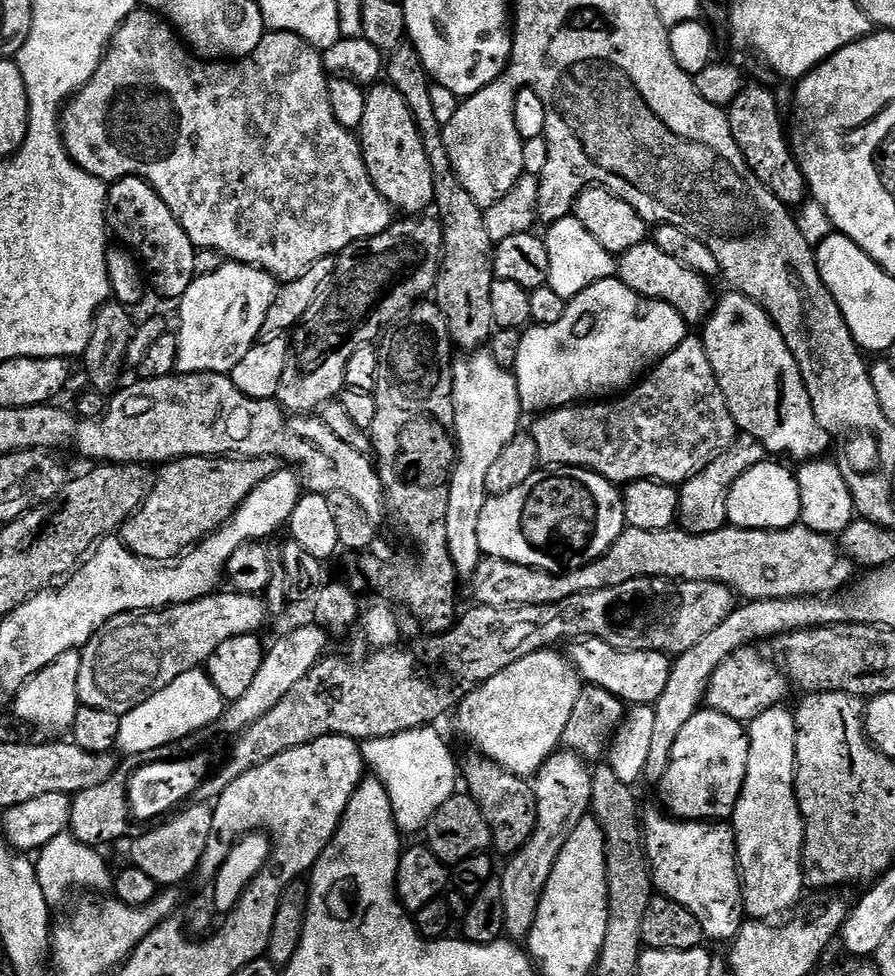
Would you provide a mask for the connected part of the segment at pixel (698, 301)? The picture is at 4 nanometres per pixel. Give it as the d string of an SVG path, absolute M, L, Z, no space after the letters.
M645 242L634 246L634 250L623 252L618 260L618 279L639 296L645 296L647 300L661 300L674 306L674 310L682 314L689 326L699 325L709 311L709 281L694 270L682 266L682 262L674 262L670 254L662 254L662 250L658 250L654 243Z

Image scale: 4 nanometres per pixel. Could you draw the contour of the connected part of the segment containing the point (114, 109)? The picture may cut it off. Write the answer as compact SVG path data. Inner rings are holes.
M137 10L124 19L112 36L94 78L90 78L90 82L65 103L62 109L64 145L72 161L94 178L115 182L123 176L141 176L160 195L162 202L170 206L174 218L197 249L218 251L237 264L254 264L280 282L297 280L314 266L314 262L345 252L356 240L382 234L394 223L392 205L382 198L366 170L359 139L349 129L343 128L338 118L334 118L334 110L330 110L329 79L321 53L292 32L269 31L262 37L258 48L243 60L205 62L189 51L164 16L154 11Z

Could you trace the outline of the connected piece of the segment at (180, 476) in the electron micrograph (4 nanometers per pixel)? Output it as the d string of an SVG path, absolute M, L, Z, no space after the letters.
M181 456L161 468L156 489L134 517L135 523L156 524L157 540L152 544L156 562L167 561L168 552L191 549L223 528L253 490L277 472L278 464L272 458Z

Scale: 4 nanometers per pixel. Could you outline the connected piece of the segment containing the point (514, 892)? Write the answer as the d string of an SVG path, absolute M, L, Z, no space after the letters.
M571 750L552 753L536 773L532 785L536 796L534 834L526 842L526 846L505 863L508 865L499 877L504 903L504 930L516 942L523 941L534 926L538 902L550 878L550 870L554 870L554 862L558 862L558 854L562 854L566 838L570 838L578 822L589 815L593 798L591 769L583 757Z

